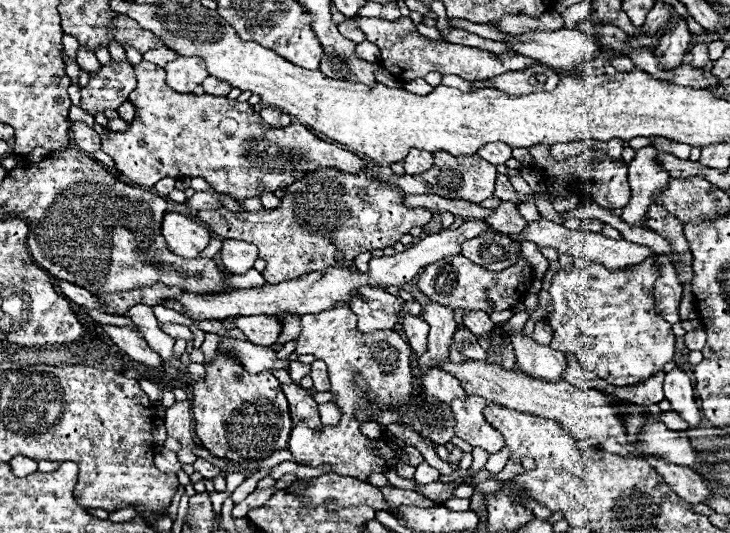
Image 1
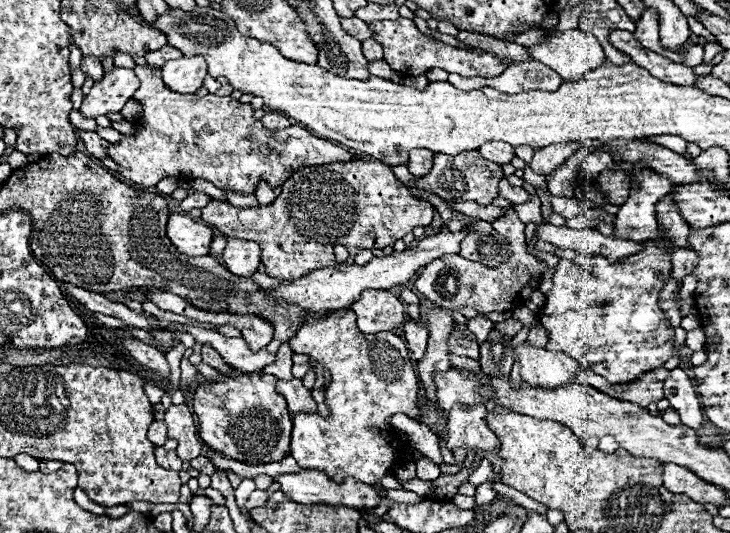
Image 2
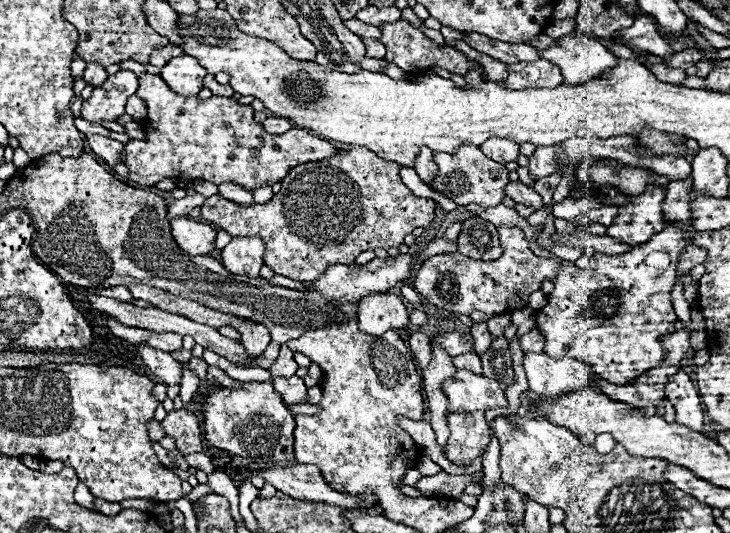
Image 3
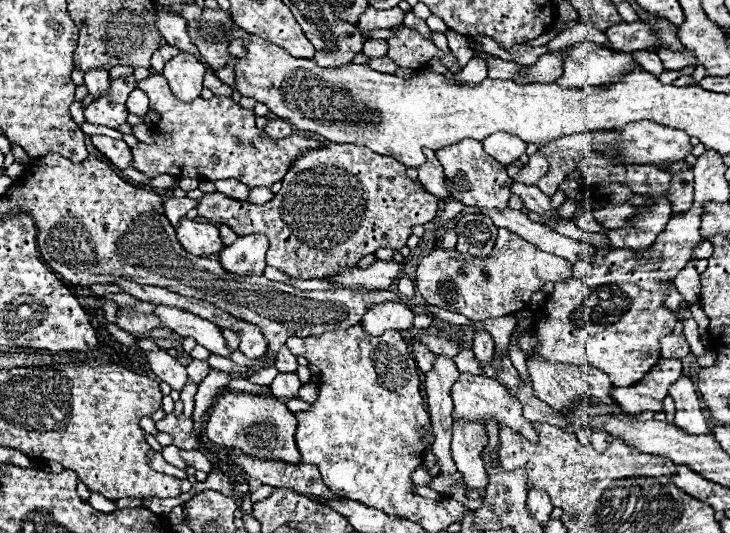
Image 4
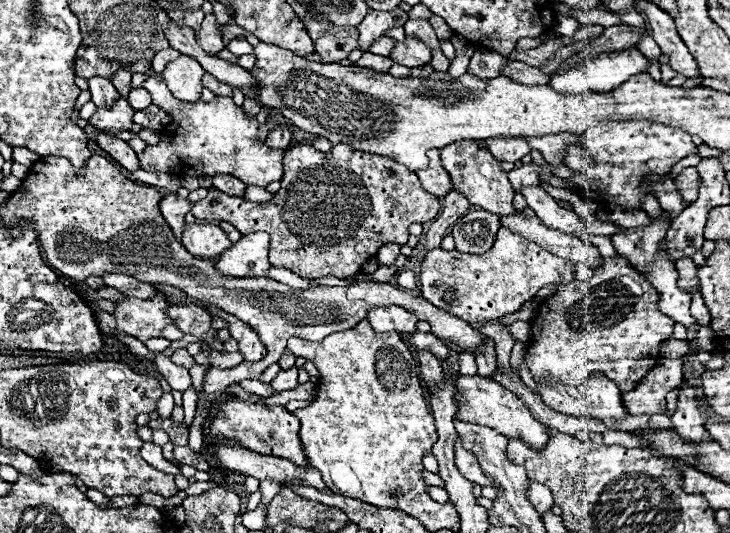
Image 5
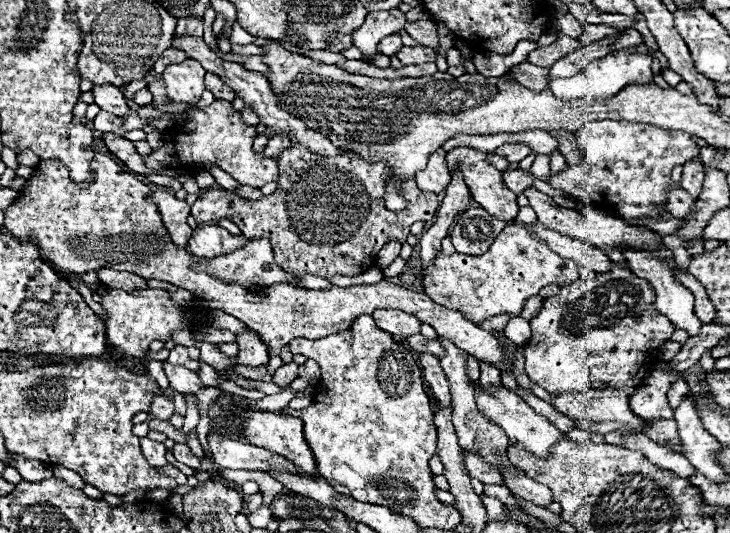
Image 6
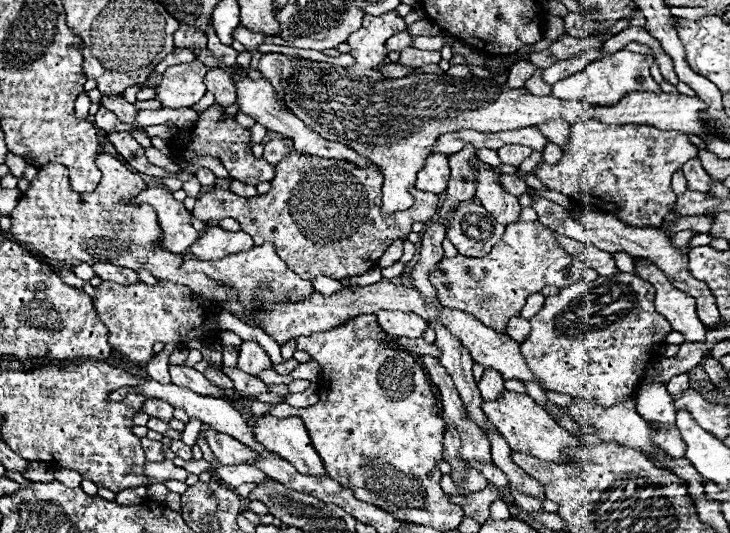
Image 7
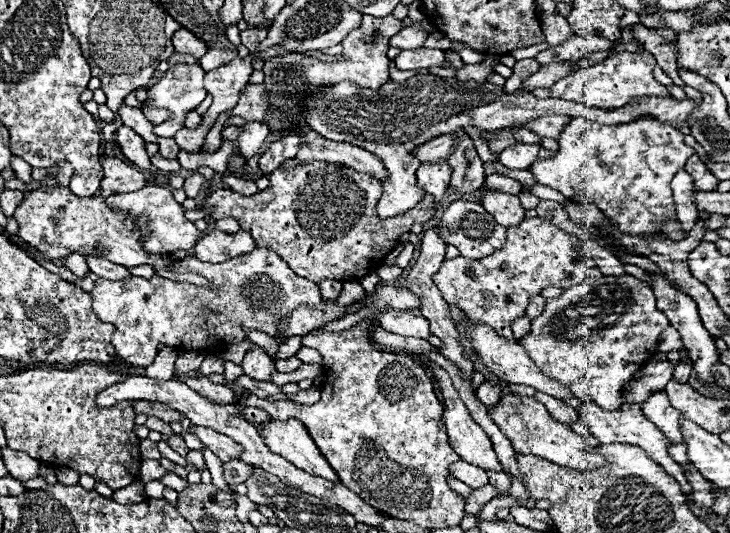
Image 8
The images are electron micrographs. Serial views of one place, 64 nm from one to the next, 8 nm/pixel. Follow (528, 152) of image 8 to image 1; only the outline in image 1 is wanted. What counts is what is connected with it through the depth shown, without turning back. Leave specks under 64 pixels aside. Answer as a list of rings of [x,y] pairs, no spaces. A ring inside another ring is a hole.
[[[488,144],[476,154],[482,156],[484,160],[488,160],[490,164],[498,166],[498,164],[506,164],[512,158],[512,148],[506,146],[506,144]]]

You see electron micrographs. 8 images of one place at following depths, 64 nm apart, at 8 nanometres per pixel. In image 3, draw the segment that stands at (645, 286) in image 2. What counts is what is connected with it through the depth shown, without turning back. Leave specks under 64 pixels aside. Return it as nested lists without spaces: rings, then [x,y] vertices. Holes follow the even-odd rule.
[[[668,222],[668,224],[664,226],[664,230],[658,232],[658,234],[654,234],[654,238],[652,238],[650,242],[646,242],[644,246],[636,246],[636,248],[632,248],[630,252],[626,252],[626,254],[616,254],[616,256],[600,254],[600,256],[596,258],[596,268],[594,268],[592,272],[584,272],[584,270],[580,270],[576,264],[564,262],[562,270],[558,272],[558,276],[556,276],[556,280],[554,280],[554,290],[546,296],[548,304],[536,314],[536,326],[538,326],[538,330],[544,334],[544,340],[546,340],[544,352],[546,352],[550,358],[564,358],[564,356],[568,356],[568,358],[582,360],[582,362],[590,364],[596,374],[600,374],[604,380],[608,380],[608,382],[612,382],[612,384],[632,382],[632,380],[640,378],[646,370],[650,370],[650,368],[654,368],[654,366],[660,366],[662,360],[664,360],[664,354],[666,354],[664,348],[662,348],[662,338],[668,336],[668,334],[672,334],[672,332],[676,332],[674,324],[676,324],[676,320],[678,320],[676,314],[674,314],[672,302],[670,302],[670,292],[672,292],[672,288],[674,288],[676,272],[678,272],[678,256],[680,256],[680,252],[682,252],[686,246],[692,244],[694,234],[696,234],[696,230],[694,230],[692,222],[690,222],[690,228],[688,228],[688,230],[684,230],[684,226],[680,226],[680,224],[670,224],[670,222]]]

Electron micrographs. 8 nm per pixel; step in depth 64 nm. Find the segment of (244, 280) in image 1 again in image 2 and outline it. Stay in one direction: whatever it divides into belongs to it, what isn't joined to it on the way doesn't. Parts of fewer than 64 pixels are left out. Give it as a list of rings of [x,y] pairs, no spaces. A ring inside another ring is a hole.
[[[256,272],[251,277],[252,280],[254,280],[257,284],[262,286],[263,288],[266,289],[271,289],[271,288],[276,288],[278,287],[281,283],[283,283],[283,280],[277,279],[277,278],[271,278],[265,274],[261,274],[259,272]]]

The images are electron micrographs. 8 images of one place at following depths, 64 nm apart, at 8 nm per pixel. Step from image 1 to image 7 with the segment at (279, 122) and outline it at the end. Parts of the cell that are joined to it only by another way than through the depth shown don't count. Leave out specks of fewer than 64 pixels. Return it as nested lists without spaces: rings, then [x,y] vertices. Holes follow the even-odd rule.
[[[274,138],[264,146],[264,160],[270,164],[278,164],[282,158],[292,154],[294,150],[294,140],[290,138]]]

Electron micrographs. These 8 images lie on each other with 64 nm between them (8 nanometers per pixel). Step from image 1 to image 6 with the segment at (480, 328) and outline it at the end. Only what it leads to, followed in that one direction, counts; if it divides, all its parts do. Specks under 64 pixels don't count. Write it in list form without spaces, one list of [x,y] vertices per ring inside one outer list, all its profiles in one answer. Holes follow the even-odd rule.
[[[480,364],[480,370],[482,370],[482,374],[480,374],[480,386],[484,388],[484,390],[488,390],[490,386],[500,386],[500,370],[498,368],[494,368],[492,364],[488,366],[488,364]]]

